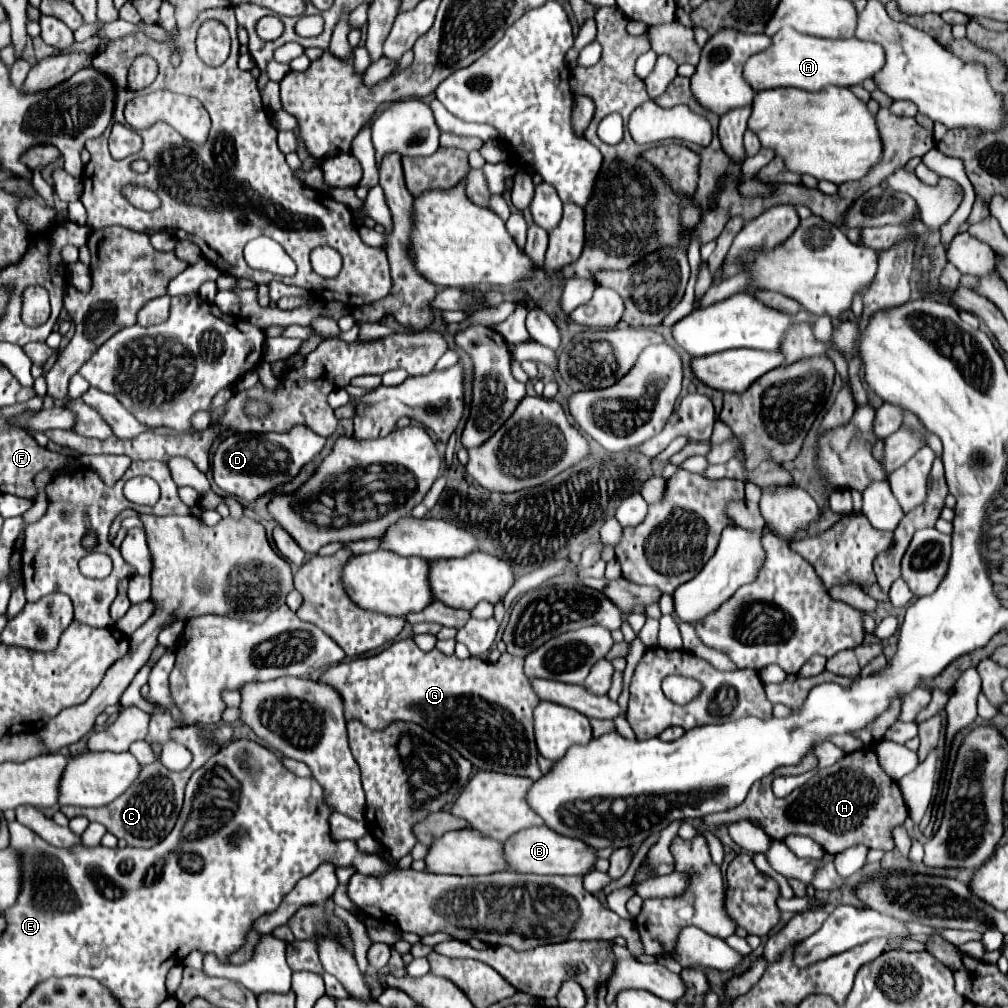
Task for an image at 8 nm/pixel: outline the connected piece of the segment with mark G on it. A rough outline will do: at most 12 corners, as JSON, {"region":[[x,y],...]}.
{"region":[[413,638],[319,678],[345,718],[411,720],[481,770],[539,780],[523,658]]}

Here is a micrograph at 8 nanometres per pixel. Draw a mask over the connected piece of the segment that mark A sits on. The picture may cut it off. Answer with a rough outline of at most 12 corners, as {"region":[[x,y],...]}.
{"region":[[783,28],[747,60],[755,90],[855,86],[883,46]]}

